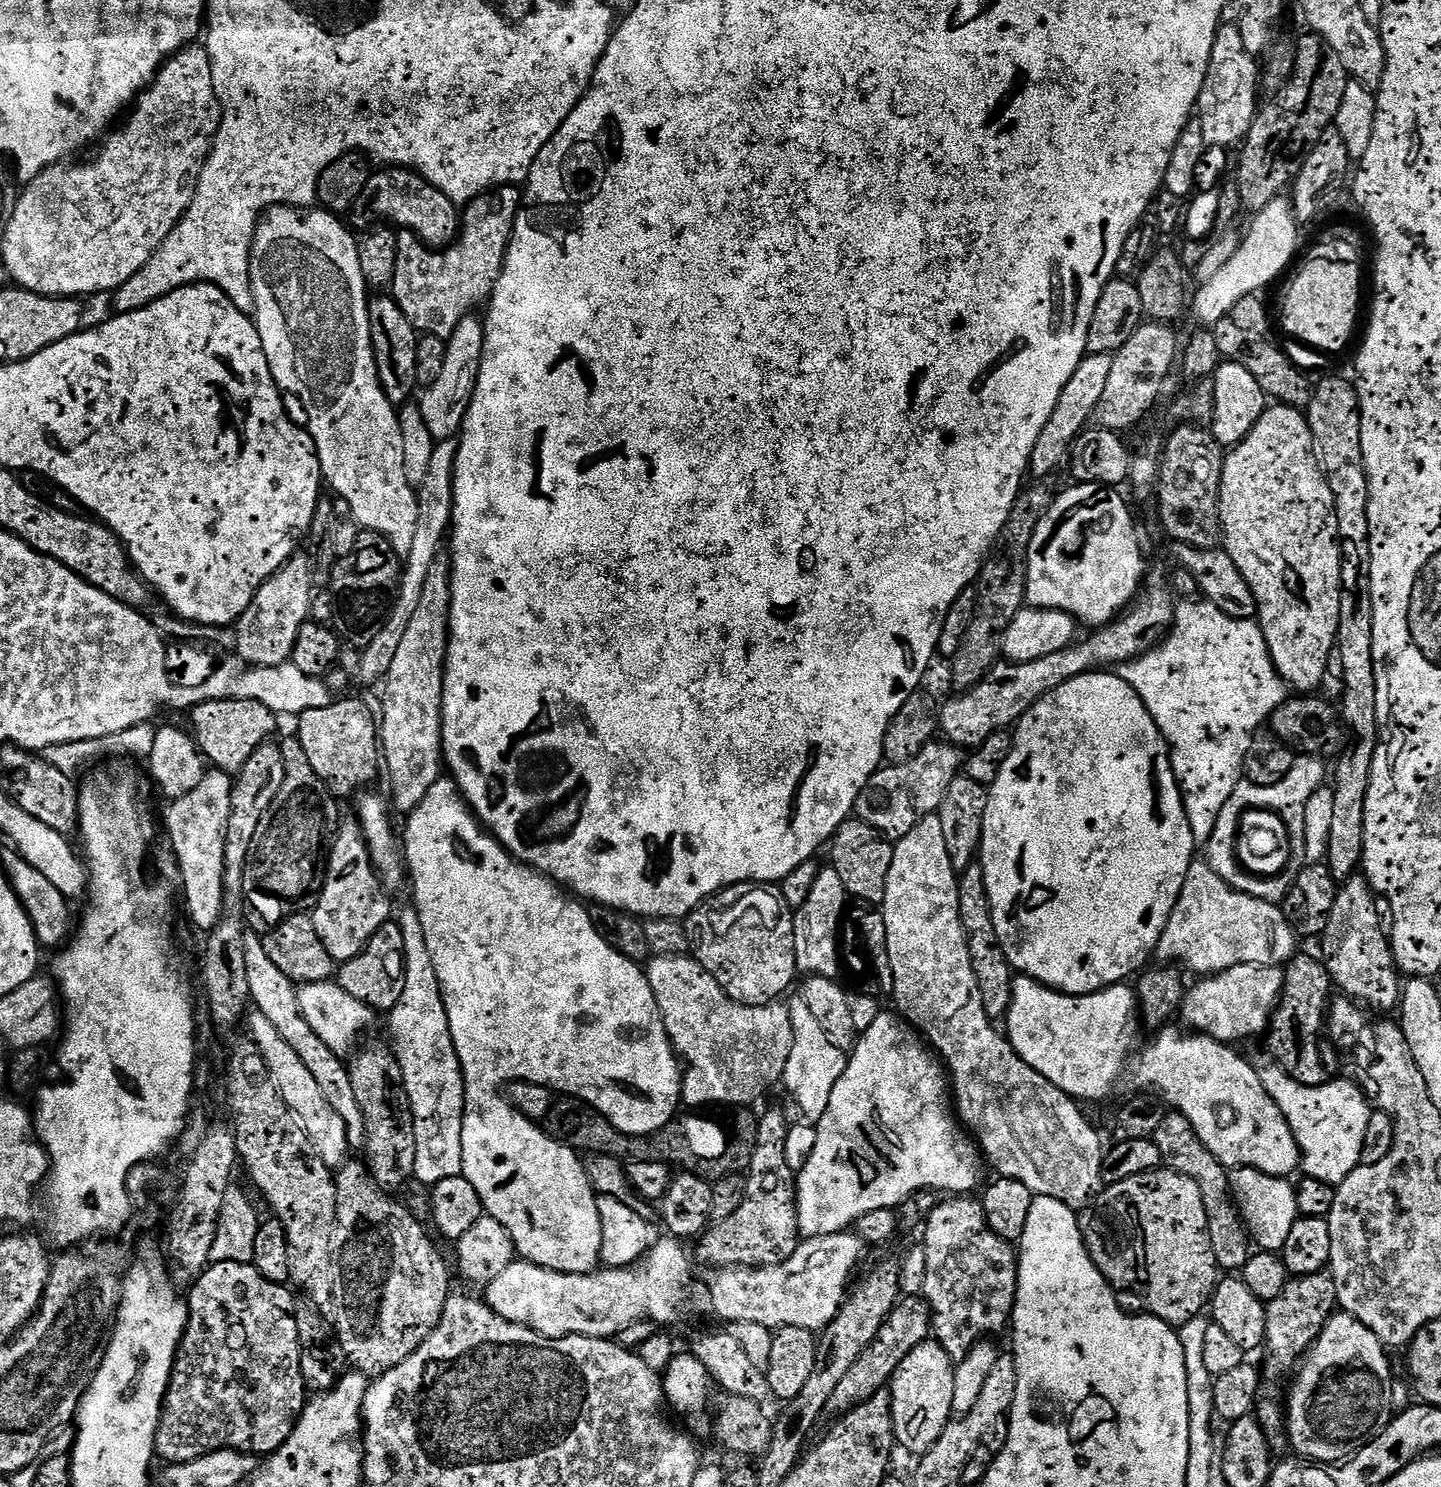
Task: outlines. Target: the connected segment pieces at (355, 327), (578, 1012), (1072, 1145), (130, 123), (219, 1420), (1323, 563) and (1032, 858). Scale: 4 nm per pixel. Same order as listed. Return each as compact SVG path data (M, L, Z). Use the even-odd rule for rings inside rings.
M287 206L269 208L261 215L248 263L256 307L254 319L276 385L281 393L300 400L308 415L306 430L312 435L320 474L327 487L329 484L348 503L351 519L363 531L385 536L397 556L405 558L410 554L418 526L418 498L416 488L406 482L398 408L388 401L378 378L368 317L370 289L362 278L357 237L340 220L343 219L339 215L327 210L297 210Z
M441 778L438 782L434 782L434 786L430 786L430 790L426 793L426 798L422 798L422 802L412 813L407 817L408 825L405 826L404 832L402 828L402 855L406 861L406 872L410 877L410 888L412 884L412 900L411 903L416 909L418 914L418 922L422 922L422 934L426 938L426 946L430 950L430 959L434 962L434 974L438 974L438 986L442 994L442 1002L446 1006L446 1014L450 1022L450 1034L454 1038L454 1050L458 1054L458 1062L460 1069L464 1075L464 1121L462 1122L462 1174L470 1182L470 1186L474 1186L474 1190L478 1190L478 1198L482 1198L482 1206L485 1213L493 1216L498 1222L502 1222L502 1226L506 1226L506 1234L510 1234L510 1238L516 1247L516 1254L519 1259L527 1260L529 1264L537 1264L546 1270L554 1270L555 1272L565 1272L566 1274L586 1274L587 1272L597 1271L601 1267L602 1261L600 1258L600 1251L602 1250L602 1218L598 1214L598 1193L592 1189L592 1183L588 1177L588 1170L585 1161L581 1159L577 1153L573 1152L566 1144L559 1144L558 1141L552 1139L547 1131L539 1123L525 1119L521 1112L517 1111L511 1104L507 1095L502 1089L518 1080L525 1080L526 1082L534 1082L541 1084L547 1088L555 1090L557 1093L563 1094L568 1098L575 1098L584 1101L597 1112L601 1112L607 1120L618 1130L622 1130L631 1136L649 1136L652 1132L657 1132L665 1128L672 1119L677 1115L676 1107L681 1107L682 1104L682 1064L678 1059L676 1050L673 1048L670 1038L666 1034L666 1026L660 1017L658 1010L658 1002L654 998L654 994L650 990L650 982L648 981L648 973L643 967L637 966L632 960L622 960L618 954L618 950L614 950L614 946L606 944L604 940L597 936L596 932L590 927L590 921L587 911L580 912L581 905L579 903L572 904L573 897L566 894L565 889L557 885L555 880L550 880L548 877L543 876L540 872L535 872L534 869L528 868L525 864L520 863L511 856L504 847L500 845L492 837L491 832L487 831L483 824L476 819L475 812L468 806L468 801L460 794L460 788L457 786L455 780L451 778Z
M930 814L926 818L922 818L922 822L918 822L918 826L914 826L914 830L910 830L910 834L906 834L895 841L892 850L890 874L886 878L886 894L882 905L884 921L886 922L886 946L890 954L890 970L892 971L891 995L896 995L896 1004L901 1008L899 1011L902 1013L903 1019L907 1020L917 1032L922 1034L923 1039L935 1049L939 1059L946 1065L947 1071L950 1073L950 1084L954 1089L955 1111L965 1129L974 1137L981 1153L986 1157L987 1163L989 1160L1000 1171L997 1173L1003 1179L1022 1182L1022 1186L1026 1186L1035 1195L1058 1198L1058 1202L1062 1202L1074 1210L1083 1209L1084 1205L1095 1197L1102 1184L1100 1171L1102 1170L1105 1149L1100 1148L1100 1136L1088 1125L1087 1118L1080 1113L1081 1105L1062 1090L1058 1090L1058 1086L1054 1086L1054 1082L1042 1078L1042 1074L1038 1074L1038 1070L1034 1070L1034 1066L1027 1064L1013 1050L1011 1044L1008 1043L1007 1035L1001 1029L999 1032L992 1025L995 1024L993 1017L986 1014L982 994L978 990L978 978L974 978L974 966L970 962L970 950L966 942L966 934L962 930L962 918L958 910L959 897L960 882L958 874L950 862L950 853L946 850L946 838L942 831L942 822L939 815Z
M204 46L196 47L181 48L160 67L160 73L156 79L136 97L134 107L131 109L132 117L121 128L113 127L107 133L106 139L103 141L104 149L97 154L96 160L90 161L89 164L72 164L73 162L52 164L42 174L23 185L24 188L16 201L16 209L12 212L12 219L15 222L8 225L8 231L2 236L2 240L4 240L2 264L7 268L9 277L19 287L25 288L27 292L37 292L43 296L57 298L85 298L84 296L92 296L95 292L112 294L123 284L130 282L130 278L134 278L134 274L138 274L138 270L142 270L142 266L146 266L146 262L150 262L150 258L158 250L158 246L162 246L162 242L166 242L166 238L172 233L176 223L184 217L184 211L194 198L194 190L198 186L202 166L208 161L208 155L212 153L212 140L216 137L216 131L220 129L220 103L214 94L214 78L210 74L208 50Z
M209 1263L195 1284L192 1300L187 1301L188 1327L176 1351L172 1381L164 1395L156 1456L168 1464L185 1464L211 1452L233 1448L257 1458L267 1457L288 1441L306 1403L298 1322L294 1315L297 1301L292 1301L285 1285L267 1280L253 1263Z
M1273 403L1265 407L1264 413L1254 422L1250 434L1241 444L1235 445L1225 455L1224 465L1220 474L1220 534L1222 547L1234 558L1234 566L1246 578L1250 590L1256 599L1256 615L1262 634L1268 643L1270 659L1276 668L1276 674L1286 683L1289 689L1300 694L1312 694L1317 691L1320 683L1325 683L1327 677L1327 656L1336 647L1336 631L1338 630L1338 606L1340 605L1340 561L1342 553L1336 534L1336 511L1334 510L1334 494L1330 494L1330 486L1322 474L1320 464L1312 453L1312 435L1308 425L1307 415L1301 409L1292 408L1289 404Z
M1108 670L1083 672L1081 676L1070 678L1070 682L1062 682L1062 686L1050 690L1041 700L1034 702L1034 706L1030 706L1021 720L1016 721L1011 737L1012 749L988 788L978 853L998 942L1017 973L1029 976L1055 992L1085 996L1112 984L1123 984L1129 979L1127 976L1135 977L1149 963L1147 960L1153 959L1162 930L1174 910L1174 902L1178 902L1182 882L1186 882L1186 874L1198 851L1180 796L1179 783L1171 766L1169 746L1142 698L1138 698L1122 676Z

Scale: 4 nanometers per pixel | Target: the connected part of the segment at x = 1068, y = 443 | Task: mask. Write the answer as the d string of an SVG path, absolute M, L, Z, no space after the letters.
M1088 354L1074 374L1070 374L1070 382L1066 382L1066 386L1062 386L1062 394L1058 394L1058 406L1054 406L1054 414L1050 414L1046 426L1042 426L1042 434L1038 434L1038 442L1034 442L1034 450L1028 459L1031 475L1048 478L1063 460L1065 463L1069 459L1072 443L1089 427L1094 406L1106 391L1111 365L1112 356L1109 354Z

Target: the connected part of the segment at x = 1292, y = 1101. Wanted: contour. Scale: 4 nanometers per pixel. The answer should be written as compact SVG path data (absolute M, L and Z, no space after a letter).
M1271 1067L1259 1069L1262 1086L1266 1086L1266 1094L1274 1098L1275 1111L1284 1115L1283 1123L1290 1126L1296 1145L1300 1147L1303 1175L1340 1185L1361 1165L1362 1142L1366 1138L1366 1122L1370 1115L1369 1101L1360 1087L1347 1078L1329 1079L1311 1088L1290 1078L1283 1068Z

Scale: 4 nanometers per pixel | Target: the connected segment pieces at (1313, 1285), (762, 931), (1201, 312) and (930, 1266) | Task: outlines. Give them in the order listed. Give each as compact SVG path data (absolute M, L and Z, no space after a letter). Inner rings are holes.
M1331 1271L1288 1279L1286 1286L1282 1286L1282 1294L1278 1294L1278 1298L1269 1300L1266 1304L1264 1344L1266 1349L1268 1348L1268 1361L1262 1364L1263 1375L1267 1379L1269 1376L1272 1380L1280 1380L1287 1372L1295 1373L1337 1308L1336 1287Z
M733 886L716 893L711 900L698 905L686 918L688 946L691 955L734 998L746 1006L764 1006L777 1003L780 995L798 976L794 954L794 912L779 891L772 886Z
M1277 198L1260 212L1251 217L1252 225L1248 233L1243 233L1238 250L1230 262L1226 262L1214 278L1201 283L1200 293L1190 300L1190 312L1196 315L1200 326L1215 326L1219 320L1229 319L1232 308L1246 295L1255 296L1262 293L1267 284L1287 273L1296 256L1296 227L1298 221L1292 212L1292 201L1288 198Z
M948 1198L948 1201L937 1203L936 1209L928 1215L926 1223L923 1225L922 1233L924 1239L922 1245L926 1254L926 1274L925 1286L922 1293L925 1300L928 1301L928 1307L932 1310L932 1331L934 1333L935 1343L940 1344L946 1350L948 1357L959 1362L967 1357L974 1347L985 1338L991 1337L991 1332L1000 1332L1009 1327L1012 1318L1012 1307L1016 1301L1016 1266L1018 1263L1018 1252L1009 1241L1004 1240L998 1234L994 1234L994 1230L990 1230L990 1226L986 1222L986 1214L984 1213L983 1203L979 1199L968 1200L972 1198Z

